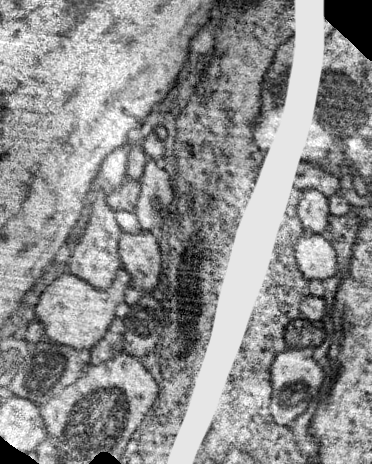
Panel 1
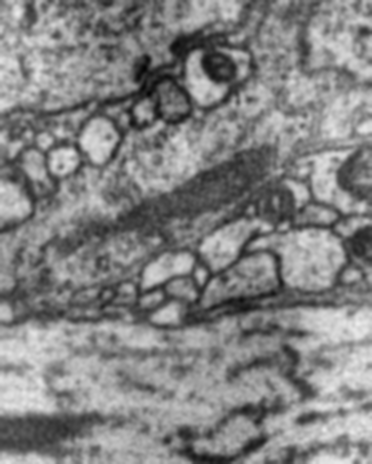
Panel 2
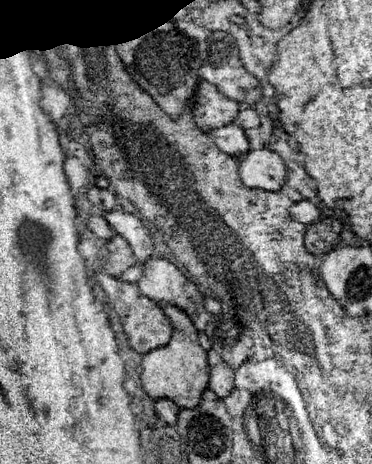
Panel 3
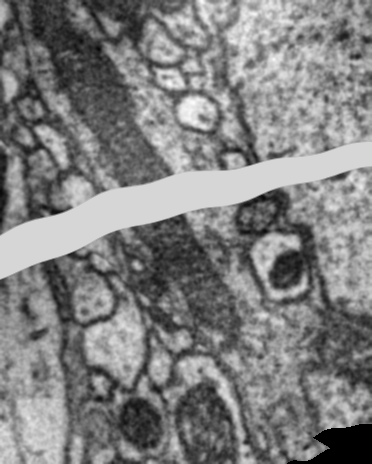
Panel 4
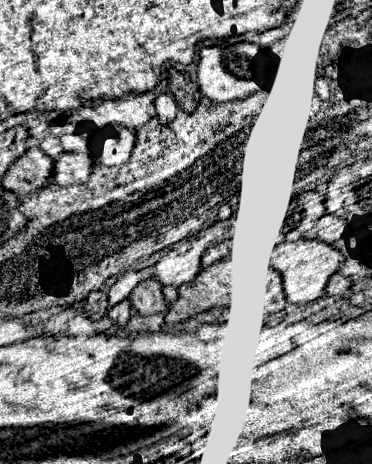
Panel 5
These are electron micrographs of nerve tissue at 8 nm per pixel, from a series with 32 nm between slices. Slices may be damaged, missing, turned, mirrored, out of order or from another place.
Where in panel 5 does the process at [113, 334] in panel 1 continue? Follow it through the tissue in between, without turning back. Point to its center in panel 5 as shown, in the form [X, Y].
[328, 229]

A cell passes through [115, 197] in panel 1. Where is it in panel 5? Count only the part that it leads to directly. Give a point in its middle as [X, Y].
[147, 297]

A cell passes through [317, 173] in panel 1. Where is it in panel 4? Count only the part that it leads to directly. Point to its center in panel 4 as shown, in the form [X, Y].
[156, 46]

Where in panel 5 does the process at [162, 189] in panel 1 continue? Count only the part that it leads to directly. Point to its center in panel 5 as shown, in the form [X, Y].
[121, 290]

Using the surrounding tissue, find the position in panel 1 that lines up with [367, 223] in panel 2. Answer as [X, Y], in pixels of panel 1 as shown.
[66, 379]

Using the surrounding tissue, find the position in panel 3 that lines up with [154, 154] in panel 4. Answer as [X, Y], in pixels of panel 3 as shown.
[227, 222]

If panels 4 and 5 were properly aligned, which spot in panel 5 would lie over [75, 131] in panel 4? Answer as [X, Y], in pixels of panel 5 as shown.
[124, 260]

